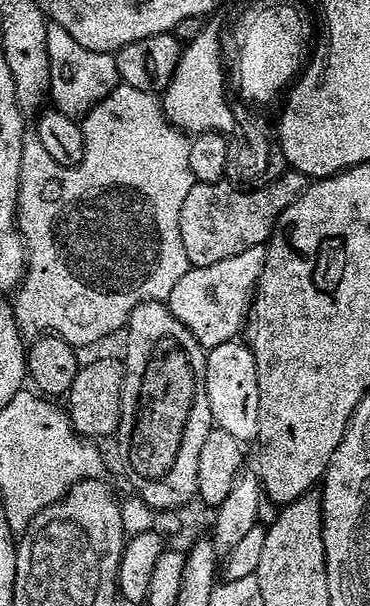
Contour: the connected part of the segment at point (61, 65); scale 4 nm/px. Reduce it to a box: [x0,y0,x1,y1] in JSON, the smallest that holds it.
[47,23,120,119]

